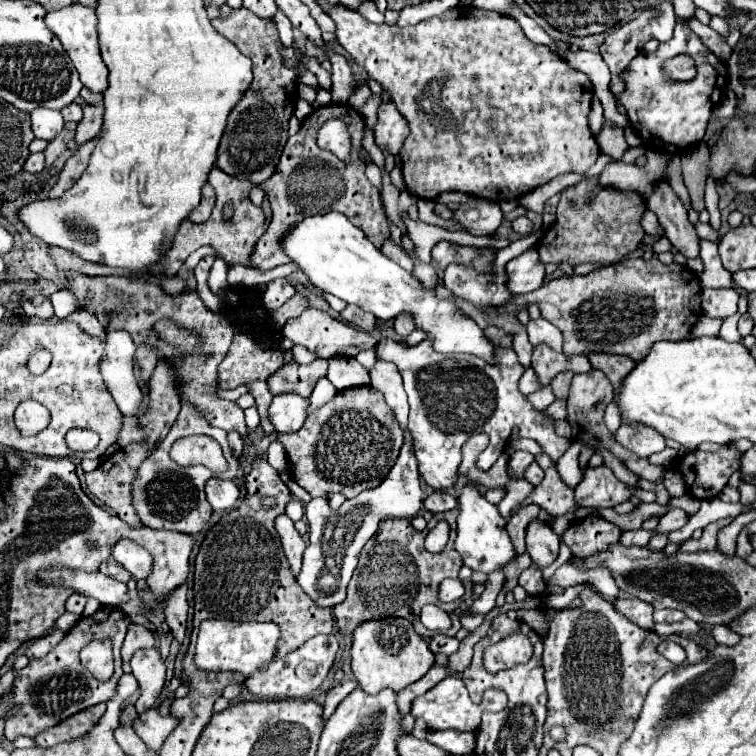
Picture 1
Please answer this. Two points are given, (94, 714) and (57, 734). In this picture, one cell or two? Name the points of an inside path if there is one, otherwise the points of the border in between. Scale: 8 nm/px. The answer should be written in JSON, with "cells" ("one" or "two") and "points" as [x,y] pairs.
{"cells":"one","points":[[75,719]]}

